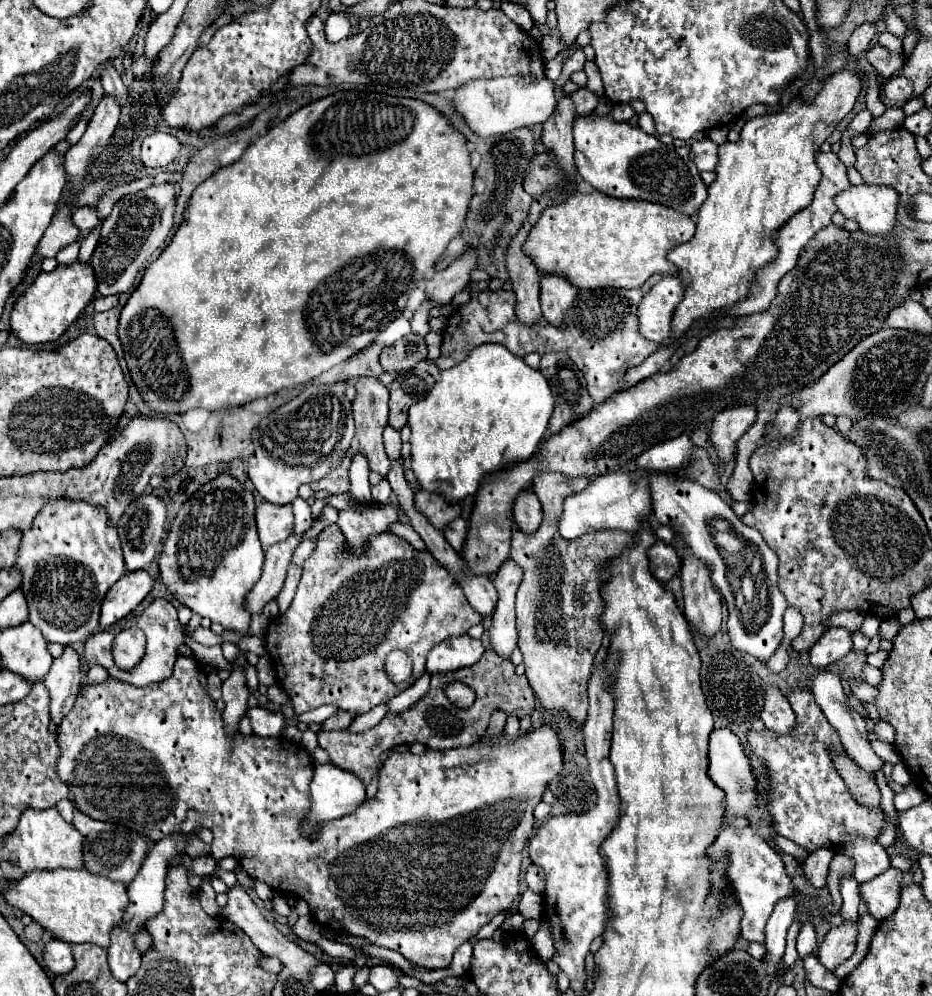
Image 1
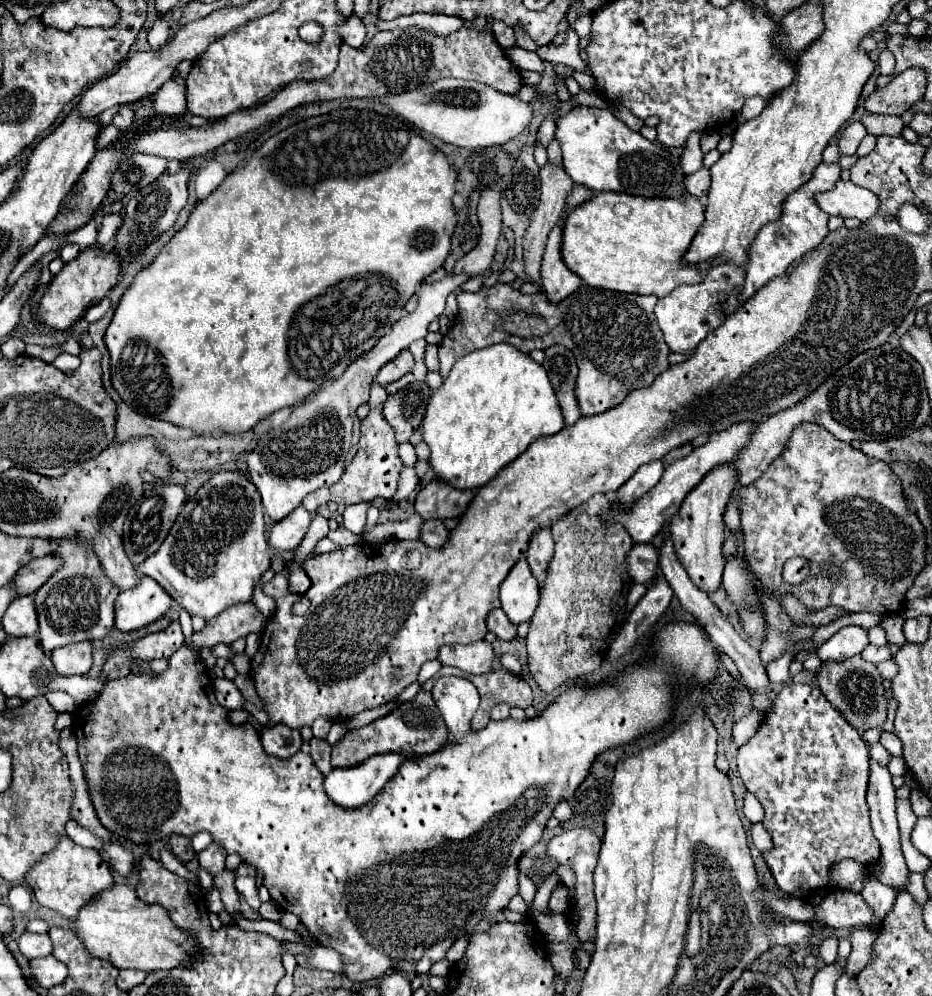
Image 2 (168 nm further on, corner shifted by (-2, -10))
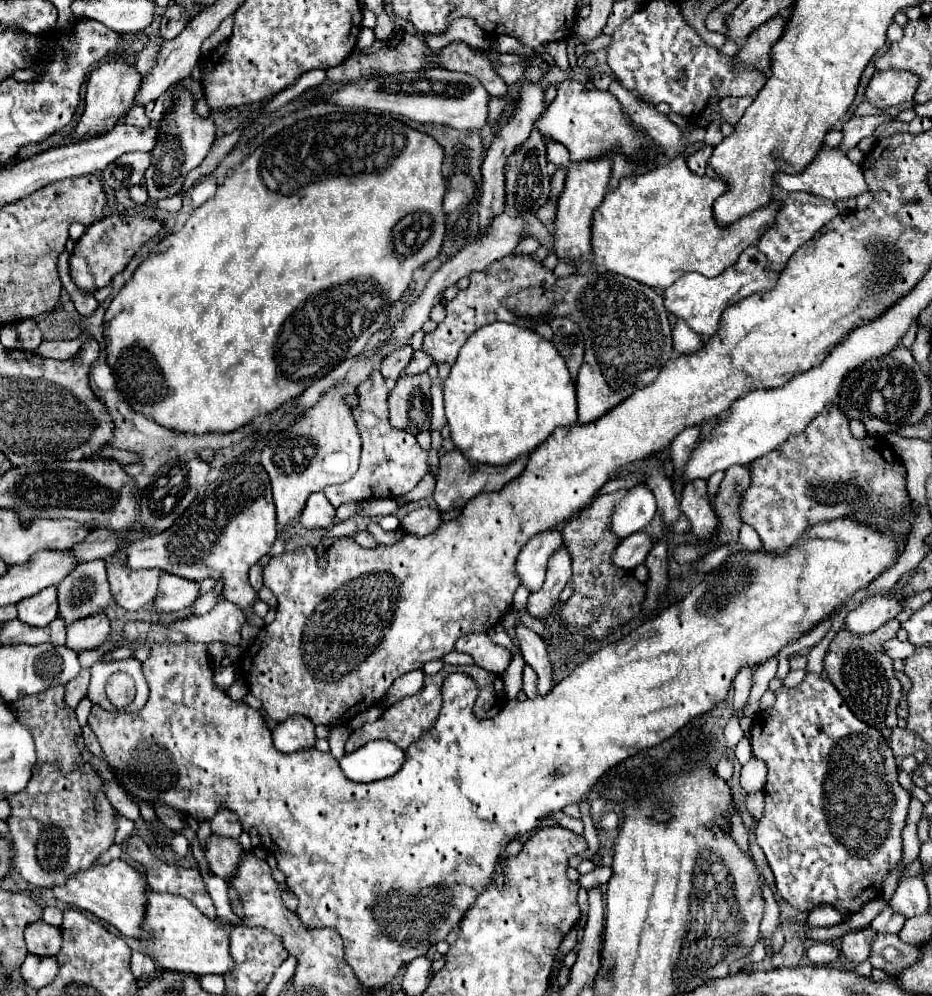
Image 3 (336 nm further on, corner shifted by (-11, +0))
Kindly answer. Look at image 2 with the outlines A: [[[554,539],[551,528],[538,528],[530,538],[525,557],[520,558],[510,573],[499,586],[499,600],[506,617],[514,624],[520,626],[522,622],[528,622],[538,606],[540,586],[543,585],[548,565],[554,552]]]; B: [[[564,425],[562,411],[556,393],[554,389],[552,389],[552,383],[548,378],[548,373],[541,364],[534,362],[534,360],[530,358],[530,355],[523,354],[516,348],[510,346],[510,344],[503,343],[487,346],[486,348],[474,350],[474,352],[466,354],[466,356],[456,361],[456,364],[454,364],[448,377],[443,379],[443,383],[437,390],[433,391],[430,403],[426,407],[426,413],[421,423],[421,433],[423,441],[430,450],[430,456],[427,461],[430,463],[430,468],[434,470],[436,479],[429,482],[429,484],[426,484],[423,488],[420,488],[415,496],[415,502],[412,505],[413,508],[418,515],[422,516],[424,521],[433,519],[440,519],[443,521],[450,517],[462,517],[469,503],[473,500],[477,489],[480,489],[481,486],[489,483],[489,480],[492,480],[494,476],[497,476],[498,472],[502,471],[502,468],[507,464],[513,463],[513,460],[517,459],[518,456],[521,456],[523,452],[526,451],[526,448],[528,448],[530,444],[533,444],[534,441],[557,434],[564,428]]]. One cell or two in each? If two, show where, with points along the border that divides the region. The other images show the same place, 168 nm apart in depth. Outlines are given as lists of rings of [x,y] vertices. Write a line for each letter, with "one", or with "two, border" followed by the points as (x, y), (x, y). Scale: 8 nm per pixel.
A: two, border (525, 557), (524, 559), (531, 573), (540, 585)
B: two, border (436, 479), (460, 489), (475, 490)

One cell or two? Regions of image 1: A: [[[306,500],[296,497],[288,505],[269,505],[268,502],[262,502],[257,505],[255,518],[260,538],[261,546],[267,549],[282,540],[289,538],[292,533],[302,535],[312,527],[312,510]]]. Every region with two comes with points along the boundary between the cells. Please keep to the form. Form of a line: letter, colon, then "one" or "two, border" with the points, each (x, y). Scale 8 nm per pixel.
A: two, border (291, 504), (293, 518), (295, 532)

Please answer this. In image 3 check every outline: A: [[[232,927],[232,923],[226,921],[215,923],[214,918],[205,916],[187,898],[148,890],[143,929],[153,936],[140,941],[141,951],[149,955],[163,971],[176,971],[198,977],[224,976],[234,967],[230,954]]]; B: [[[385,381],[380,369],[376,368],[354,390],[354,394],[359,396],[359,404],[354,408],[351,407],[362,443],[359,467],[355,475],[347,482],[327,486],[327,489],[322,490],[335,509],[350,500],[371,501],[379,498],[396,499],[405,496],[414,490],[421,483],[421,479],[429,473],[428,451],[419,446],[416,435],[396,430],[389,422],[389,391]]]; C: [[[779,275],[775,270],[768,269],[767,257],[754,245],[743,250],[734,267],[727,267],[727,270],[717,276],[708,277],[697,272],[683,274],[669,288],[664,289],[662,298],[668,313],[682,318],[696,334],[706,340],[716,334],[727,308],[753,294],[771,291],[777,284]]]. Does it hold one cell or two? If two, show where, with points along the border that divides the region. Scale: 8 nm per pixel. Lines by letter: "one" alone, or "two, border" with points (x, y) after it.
A: one
B: one
C: one

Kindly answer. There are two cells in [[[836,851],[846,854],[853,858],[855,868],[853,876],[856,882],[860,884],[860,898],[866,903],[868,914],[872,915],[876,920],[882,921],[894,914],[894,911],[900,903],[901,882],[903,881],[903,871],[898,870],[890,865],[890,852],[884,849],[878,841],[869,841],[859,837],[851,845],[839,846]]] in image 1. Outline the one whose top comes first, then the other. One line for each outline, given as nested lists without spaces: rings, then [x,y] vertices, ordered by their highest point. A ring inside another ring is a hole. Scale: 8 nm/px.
[[[859,837],[851,845],[839,846],[836,851],[853,858],[855,863],[853,876],[859,883],[871,881],[891,867],[890,852],[878,841],[869,841]]]
[[[895,867],[885,870],[880,876],[860,884],[860,898],[866,903],[868,914],[882,921],[894,914],[900,903],[903,871]]]

